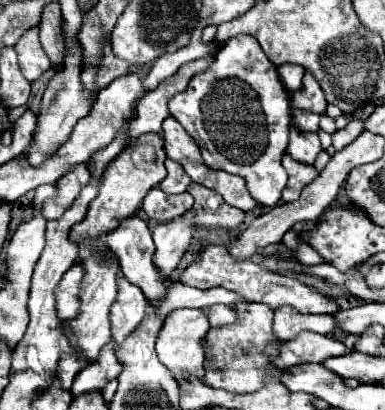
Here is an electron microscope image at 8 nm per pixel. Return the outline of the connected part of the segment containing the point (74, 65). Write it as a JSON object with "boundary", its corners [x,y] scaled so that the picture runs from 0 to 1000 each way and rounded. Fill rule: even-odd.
{"boundary":[[[192,127],[192,137],[182,146],[171,146],[161,176],[140,180],[140,190],[125,200],[125,215],[104,249],[104,268],[94,278],[94,322],[83,332],[78,356],[62,366],[62,385],[83,410],[94,410],[114,390],[135,385],[151,371],[151,361],[177,341],[192,302],[213,283],[223,283],[239,263],[234,244],[223,244],[223,224],[213,224],[213,205],[203,205],[203,156],[213,156],[213,151],[203,146],[203,127]]]}

